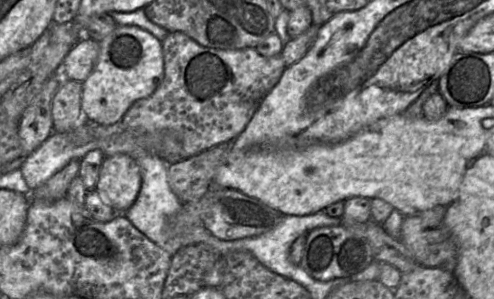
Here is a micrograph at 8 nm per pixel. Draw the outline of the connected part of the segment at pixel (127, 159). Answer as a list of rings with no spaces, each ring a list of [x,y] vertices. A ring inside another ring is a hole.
[[[119,153],[104,159],[96,190],[120,214],[135,202],[142,183],[137,162],[129,155]]]

